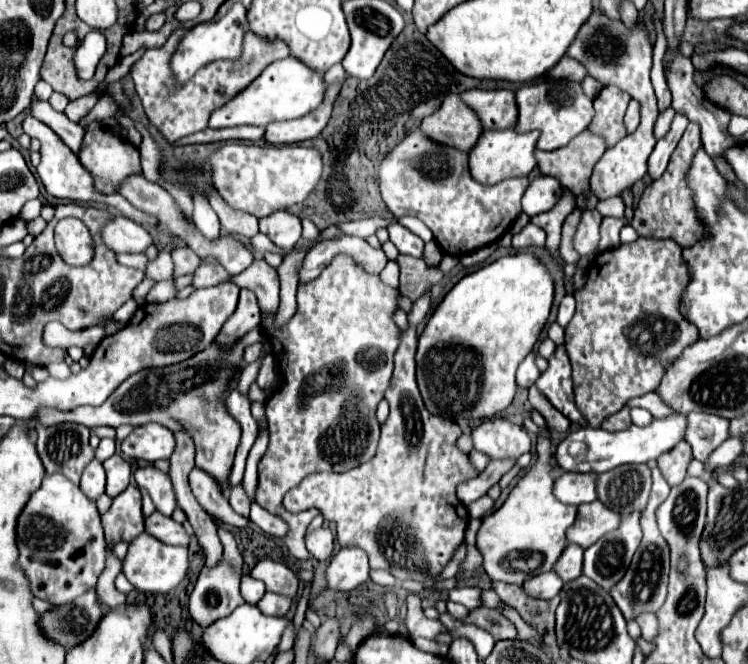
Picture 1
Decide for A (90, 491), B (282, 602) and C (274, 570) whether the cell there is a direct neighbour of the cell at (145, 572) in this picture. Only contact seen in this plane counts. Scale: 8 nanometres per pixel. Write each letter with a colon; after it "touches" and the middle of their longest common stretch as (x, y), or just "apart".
A: apart
B: apart
C: apart

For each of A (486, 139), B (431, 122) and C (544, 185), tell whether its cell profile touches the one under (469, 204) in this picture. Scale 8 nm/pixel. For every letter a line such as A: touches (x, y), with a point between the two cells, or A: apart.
A: touches (485, 183)
B: touches (442, 142)
C: touches (523, 195)

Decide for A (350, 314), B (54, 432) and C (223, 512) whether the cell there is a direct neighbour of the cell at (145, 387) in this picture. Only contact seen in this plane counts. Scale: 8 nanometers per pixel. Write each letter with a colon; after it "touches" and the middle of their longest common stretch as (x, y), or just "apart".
A: touches (263, 332)
B: touches (64, 422)
C: touches (212, 475)

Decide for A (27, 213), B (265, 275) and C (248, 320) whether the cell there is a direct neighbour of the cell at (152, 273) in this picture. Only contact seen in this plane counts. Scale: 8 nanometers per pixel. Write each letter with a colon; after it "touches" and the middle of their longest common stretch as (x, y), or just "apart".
A: apart
B: apart
C: apart

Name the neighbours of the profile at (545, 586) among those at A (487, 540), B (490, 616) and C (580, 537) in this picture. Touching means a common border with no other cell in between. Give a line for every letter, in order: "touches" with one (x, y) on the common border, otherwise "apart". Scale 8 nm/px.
A: touches (537, 574)
B: apart
C: apart

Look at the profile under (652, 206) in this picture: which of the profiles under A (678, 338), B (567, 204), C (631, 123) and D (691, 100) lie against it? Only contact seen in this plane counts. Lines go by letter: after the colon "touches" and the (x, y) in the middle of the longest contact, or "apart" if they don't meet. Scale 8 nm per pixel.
A: touches (663, 238)
B: apart
C: apart
D: touches (699, 131)

